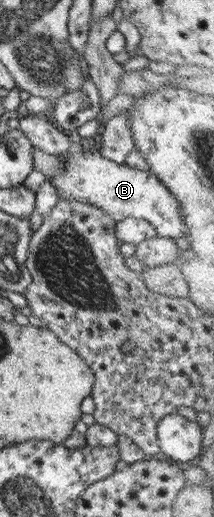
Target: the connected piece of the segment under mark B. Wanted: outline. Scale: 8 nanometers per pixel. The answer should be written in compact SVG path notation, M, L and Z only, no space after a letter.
M78 150L68 152L63 161L63 170L54 176L46 176L61 199L83 199L107 213L114 221L125 217L145 220L154 229L156 236L185 237L185 225L173 195L149 170L140 171L124 164L116 164L99 153Z

